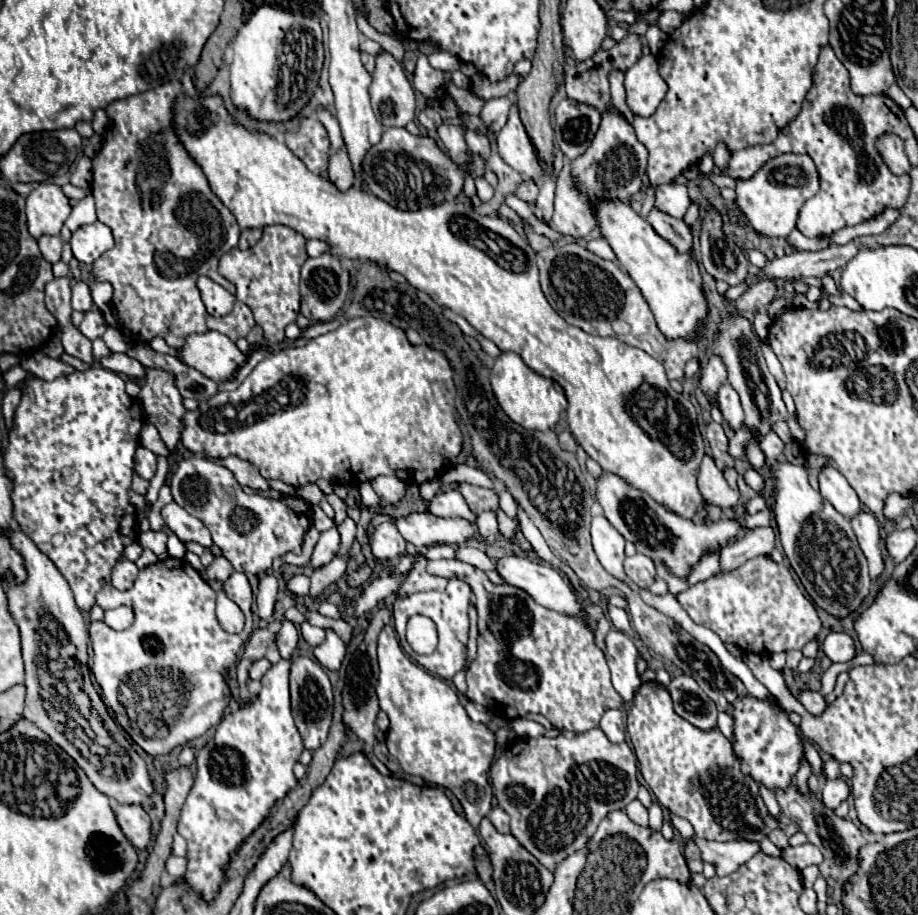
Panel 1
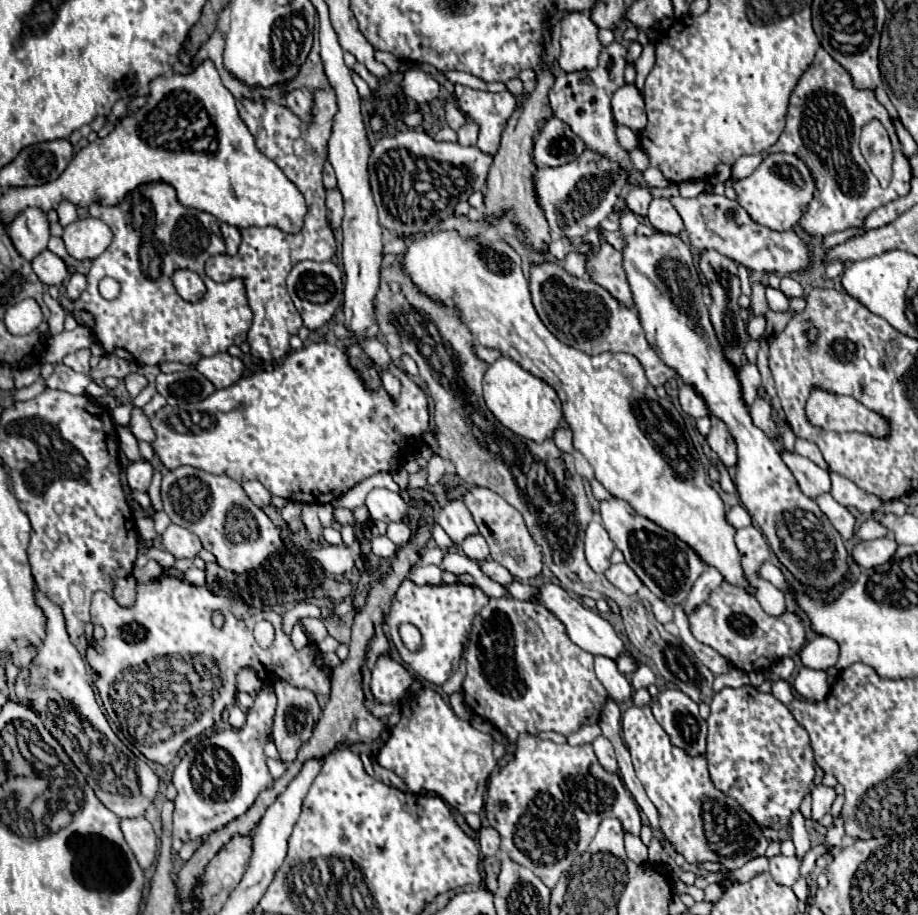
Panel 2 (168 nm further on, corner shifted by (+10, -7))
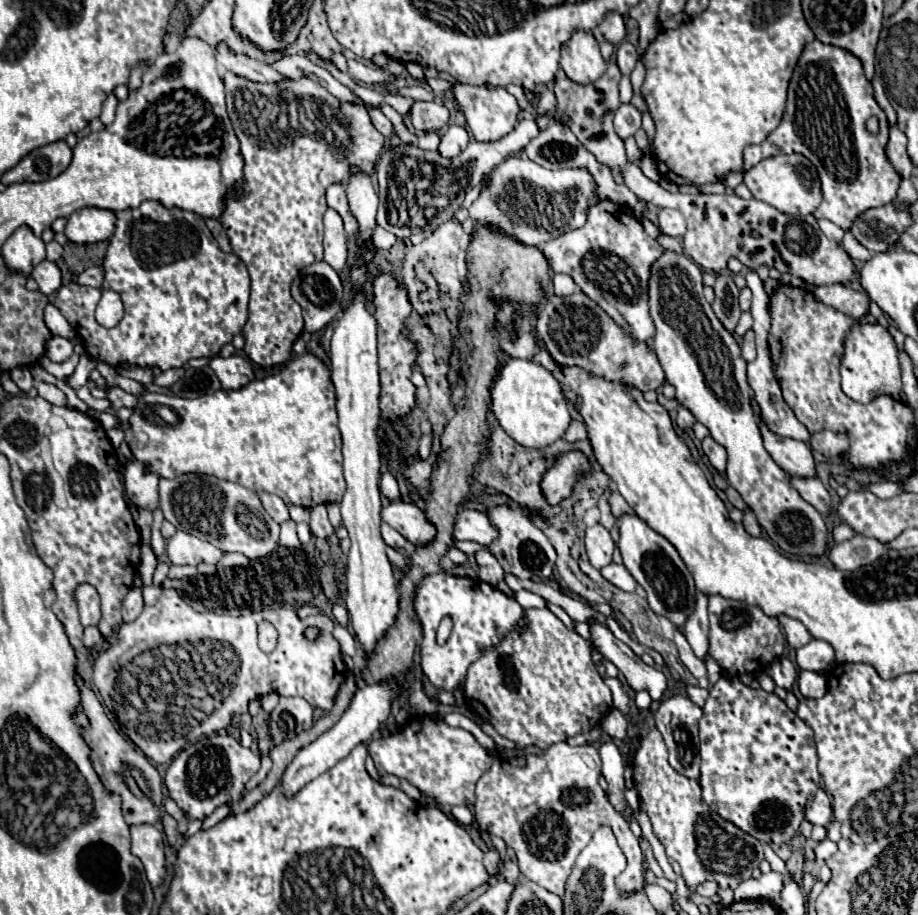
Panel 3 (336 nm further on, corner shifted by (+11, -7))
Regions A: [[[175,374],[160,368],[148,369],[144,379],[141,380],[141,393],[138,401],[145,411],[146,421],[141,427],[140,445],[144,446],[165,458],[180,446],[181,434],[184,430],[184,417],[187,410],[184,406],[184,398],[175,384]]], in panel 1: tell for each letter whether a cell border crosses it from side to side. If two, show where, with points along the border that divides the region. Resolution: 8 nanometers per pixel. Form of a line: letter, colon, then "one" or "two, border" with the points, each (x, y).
A: two, border (146, 421), (148, 420), (154, 425), (160, 435), (160, 439), (170, 453)

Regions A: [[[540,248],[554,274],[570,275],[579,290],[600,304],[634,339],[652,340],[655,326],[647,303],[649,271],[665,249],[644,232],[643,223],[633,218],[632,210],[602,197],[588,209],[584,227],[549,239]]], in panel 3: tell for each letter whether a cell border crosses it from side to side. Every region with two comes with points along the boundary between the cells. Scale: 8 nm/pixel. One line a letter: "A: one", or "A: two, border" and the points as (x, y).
A: one

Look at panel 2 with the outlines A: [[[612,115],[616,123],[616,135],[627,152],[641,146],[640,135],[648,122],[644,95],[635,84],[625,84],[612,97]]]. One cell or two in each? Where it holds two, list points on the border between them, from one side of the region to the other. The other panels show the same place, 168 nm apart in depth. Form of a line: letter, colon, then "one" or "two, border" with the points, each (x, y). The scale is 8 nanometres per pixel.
A: two, border (616, 124), (619, 123), (627, 126), (639, 135)

